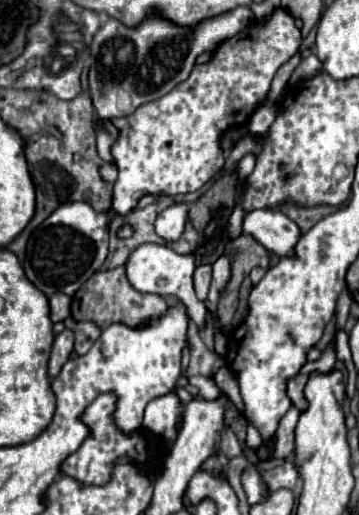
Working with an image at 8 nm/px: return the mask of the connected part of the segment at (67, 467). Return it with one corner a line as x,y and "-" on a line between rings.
103,394
99,396
99,400
95,400
91,404
91,408
87,408
87,412
83,414
83,422
91,428
91,436
83,442
83,446
79,448
79,452
71,454
65,462
63,462
63,474
77,478
83,484
93,484
93,486
101,486
107,484
107,480
111,478
111,468
113,462
121,456
129,456
143,472
147,472
149,476
157,476
161,472
161,458
159,454
149,446
147,436
139,430
133,432
131,436
123,436
123,432
119,432
115,428
115,424
111,424
111,412
115,410
115,396
111,394

